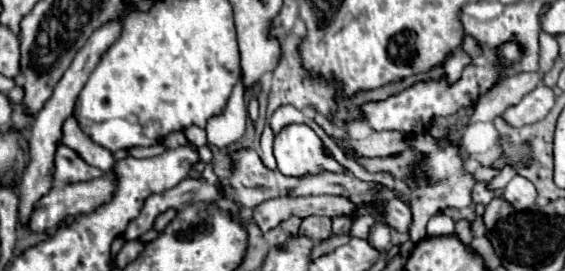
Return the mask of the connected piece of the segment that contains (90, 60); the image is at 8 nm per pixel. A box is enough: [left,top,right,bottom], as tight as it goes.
[20,23,120,223]

